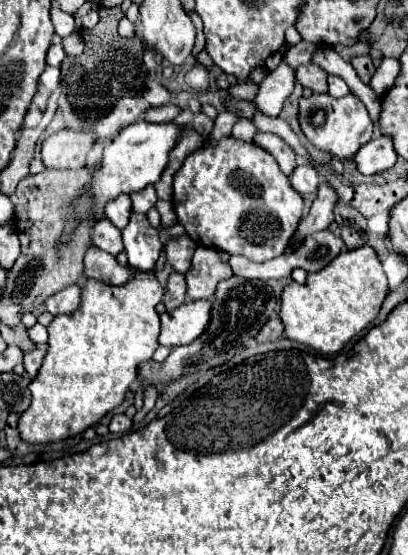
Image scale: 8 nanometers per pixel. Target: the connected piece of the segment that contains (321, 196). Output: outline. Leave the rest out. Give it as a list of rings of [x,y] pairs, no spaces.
[[[320,184],[318,186],[318,198],[314,200],[308,216],[304,216],[300,220],[300,226],[296,230],[296,242],[292,244],[292,252],[296,252],[300,248],[300,242],[314,232],[320,232],[324,228],[328,228],[334,222],[334,204],[336,204],[336,192],[328,186],[328,184]]]

